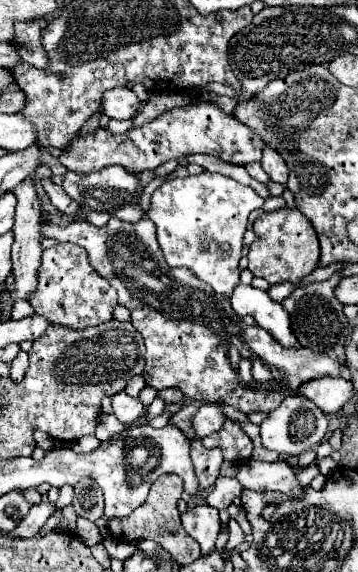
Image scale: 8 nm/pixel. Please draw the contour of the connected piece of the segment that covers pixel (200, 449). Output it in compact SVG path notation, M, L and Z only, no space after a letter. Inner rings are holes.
M195 438L191 442L191 460L195 466L195 474L199 480L199 488L197 488L197 496L205 494L217 480L219 468L223 464L223 456L219 448L211 448L207 450L199 438Z

